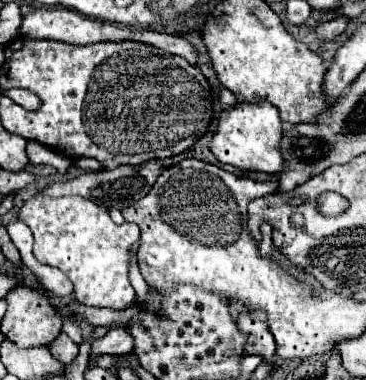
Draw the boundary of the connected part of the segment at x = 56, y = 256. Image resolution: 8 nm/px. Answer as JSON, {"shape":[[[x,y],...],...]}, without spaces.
{"shape":[[[36,195],[20,207],[18,219],[24,221],[34,235],[34,257],[44,265],[60,269],[72,281],[78,303],[110,309],[126,309],[134,303],[126,251],[140,239],[138,225],[128,221],[116,225],[104,207],[78,195]]]}

